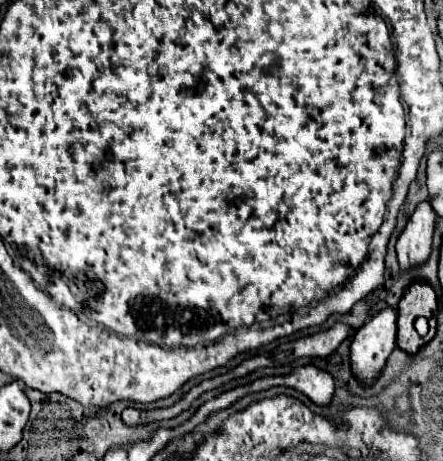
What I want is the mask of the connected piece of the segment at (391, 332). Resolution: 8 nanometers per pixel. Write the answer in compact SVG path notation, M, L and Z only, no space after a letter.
M393 307L381 309L369 323L365 323L351 343L351 367L353 373L371 383L371 379L383 369L387 357L397 345L397 311Z

